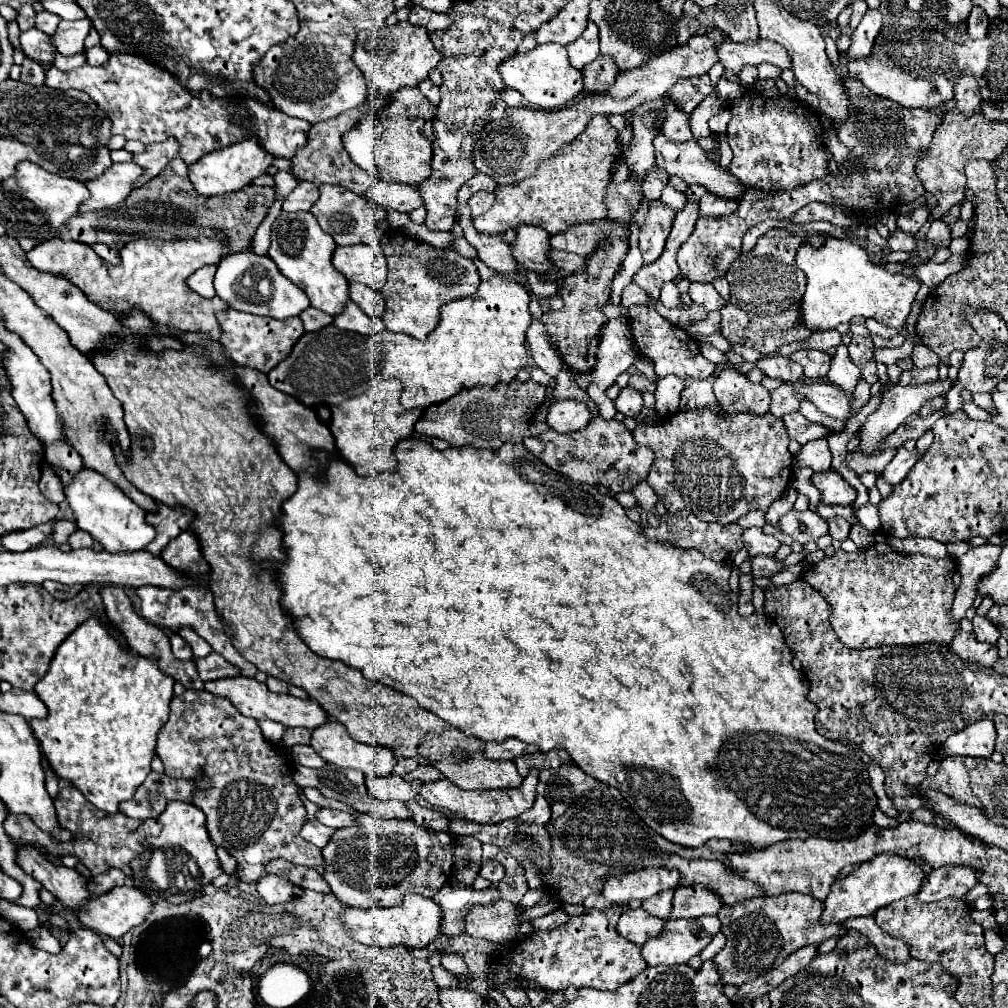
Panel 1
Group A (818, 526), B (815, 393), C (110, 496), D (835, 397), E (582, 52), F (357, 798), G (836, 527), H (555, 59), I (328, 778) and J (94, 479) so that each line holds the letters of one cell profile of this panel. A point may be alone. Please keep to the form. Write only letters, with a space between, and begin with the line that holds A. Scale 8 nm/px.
A
B D
C J
E
F I
G
H

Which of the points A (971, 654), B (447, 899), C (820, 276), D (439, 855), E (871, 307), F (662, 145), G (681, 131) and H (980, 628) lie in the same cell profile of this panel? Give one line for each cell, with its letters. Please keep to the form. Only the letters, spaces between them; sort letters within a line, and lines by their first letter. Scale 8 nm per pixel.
A
B
C E
D
F
G
H

